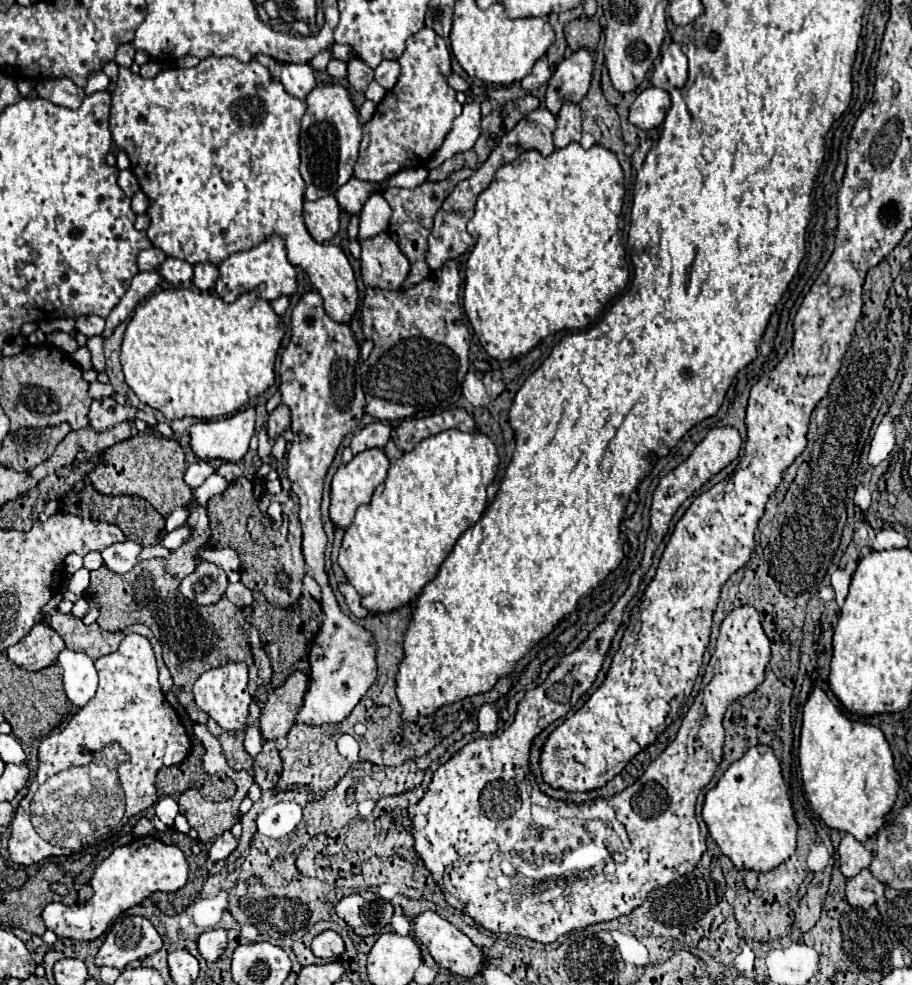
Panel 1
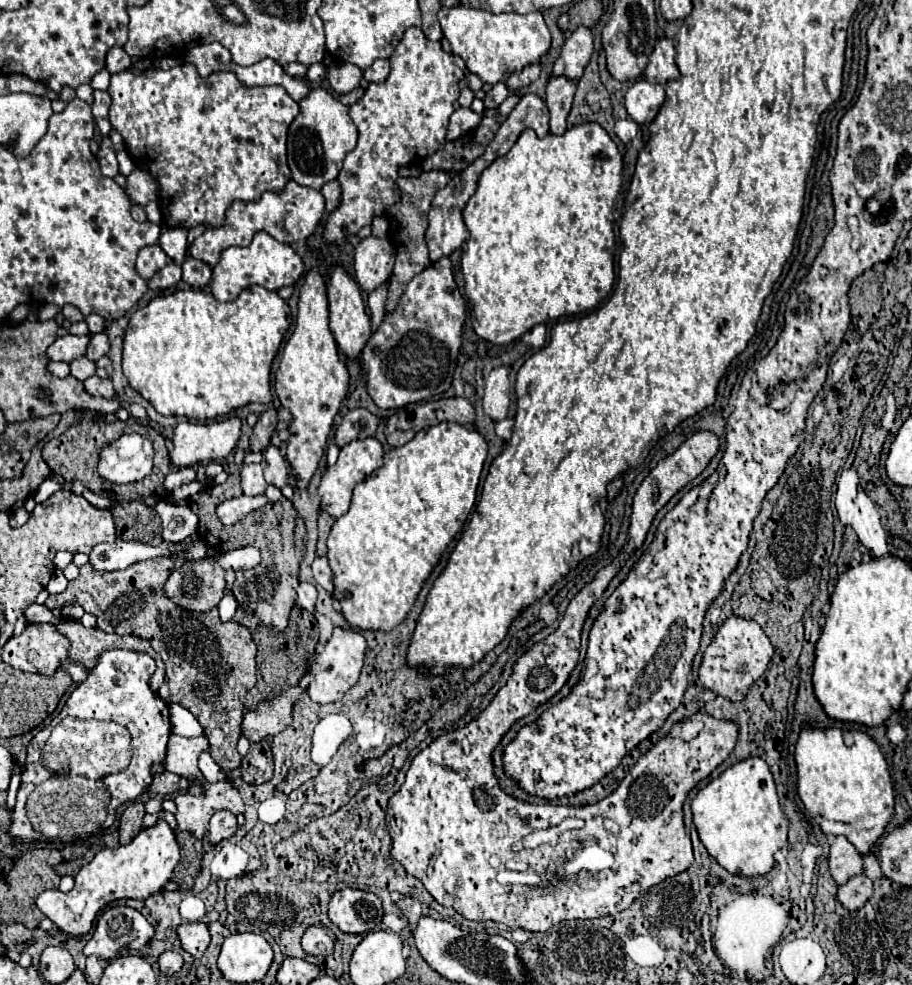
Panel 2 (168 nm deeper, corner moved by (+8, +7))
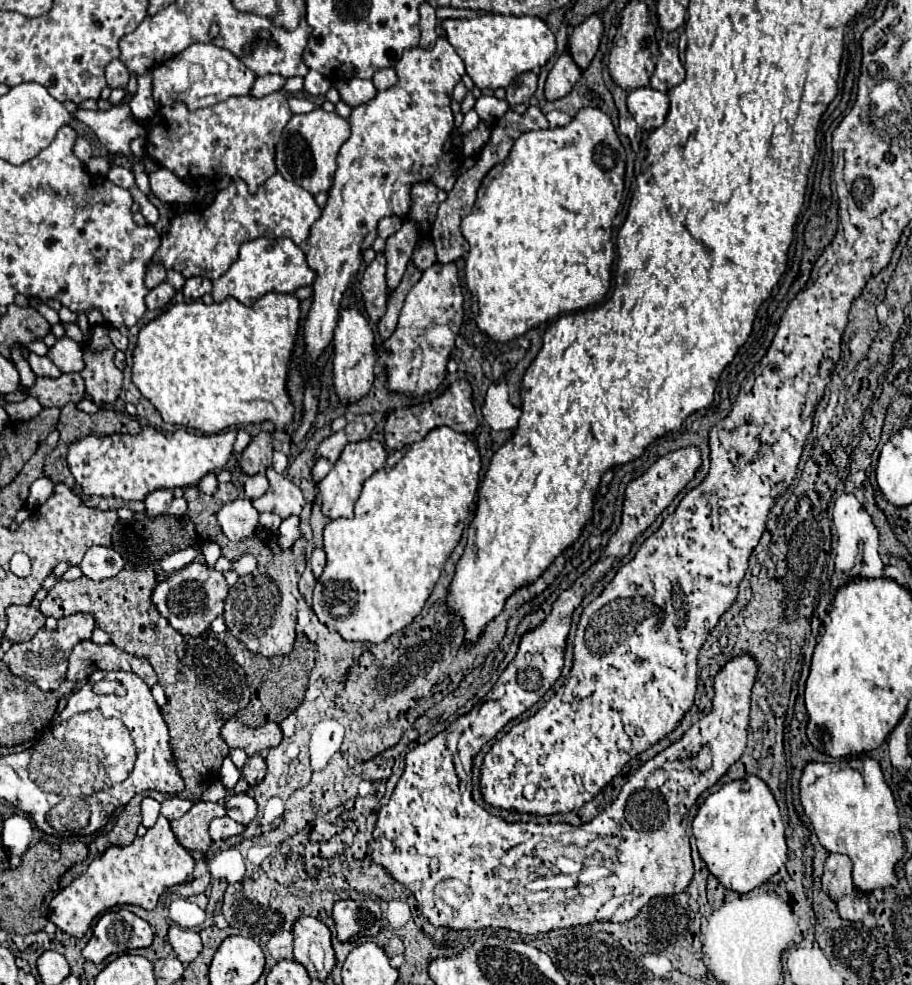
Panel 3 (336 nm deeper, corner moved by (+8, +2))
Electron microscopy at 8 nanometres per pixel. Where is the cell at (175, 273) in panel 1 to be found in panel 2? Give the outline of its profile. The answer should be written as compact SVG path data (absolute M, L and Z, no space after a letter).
M170 261L166 267L162 267L150 281L148 281L148 287L152 289L168 289L172 287L174 283L178 283L182 277L182 267L174 261Z

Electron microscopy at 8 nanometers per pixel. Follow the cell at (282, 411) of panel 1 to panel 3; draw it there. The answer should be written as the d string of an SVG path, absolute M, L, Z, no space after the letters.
M260 432L252 438L248 448L242 452L240 466L248 476L264 474L272 466L272 436L268 432Z

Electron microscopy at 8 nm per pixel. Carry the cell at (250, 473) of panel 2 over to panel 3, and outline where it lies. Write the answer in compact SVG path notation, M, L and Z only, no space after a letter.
M264 474L248 476L246 482L244 482L244 494L246 494L246 498L250 498L250 500L260 498L266 490L268 490L268 480L266 480Z

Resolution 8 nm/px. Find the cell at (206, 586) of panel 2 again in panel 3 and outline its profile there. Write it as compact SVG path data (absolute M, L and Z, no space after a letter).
M192 562L186 568L172 572L170 578L158 582L150 602L156 606L160 616L164 616L178 634L194 638L206 632L214 618L222 616L226 596L228 596L228 584L224 580L224 574L216 572L212 566Z

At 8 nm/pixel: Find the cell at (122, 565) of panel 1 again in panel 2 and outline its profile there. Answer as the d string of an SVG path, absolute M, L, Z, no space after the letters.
M116 539L112 543L98 543L94 547L90 553L90 565L98 571L118 571L156 555L170 555L166 541L160 547L152 547L140 541Z

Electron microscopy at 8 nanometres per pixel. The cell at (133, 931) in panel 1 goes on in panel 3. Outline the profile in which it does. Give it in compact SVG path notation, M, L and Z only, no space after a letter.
M112 910L100 916L96 922L92 938L82 950L82 956L94 964L100 964L114 952L148 948L152 944L152 938L154 932L148 922L130 910Z

